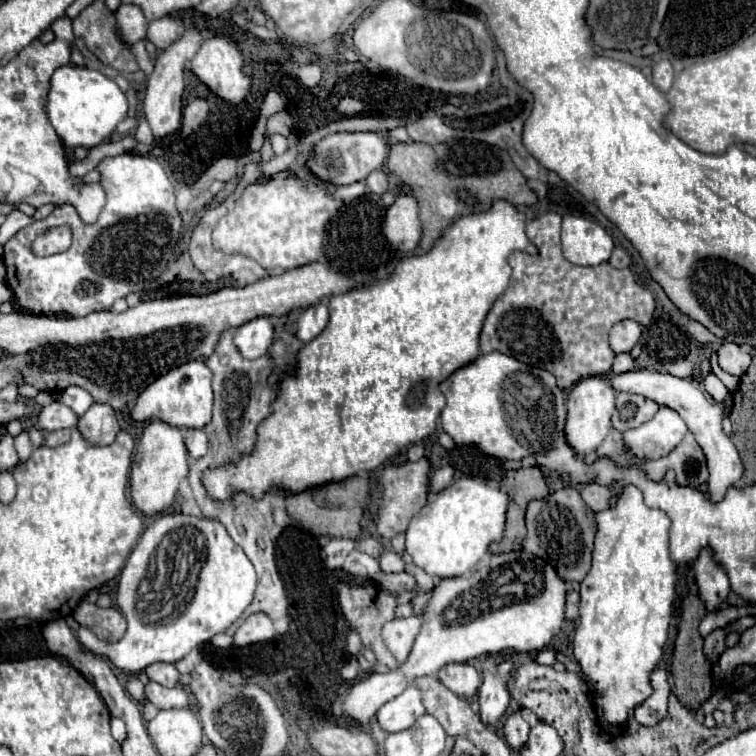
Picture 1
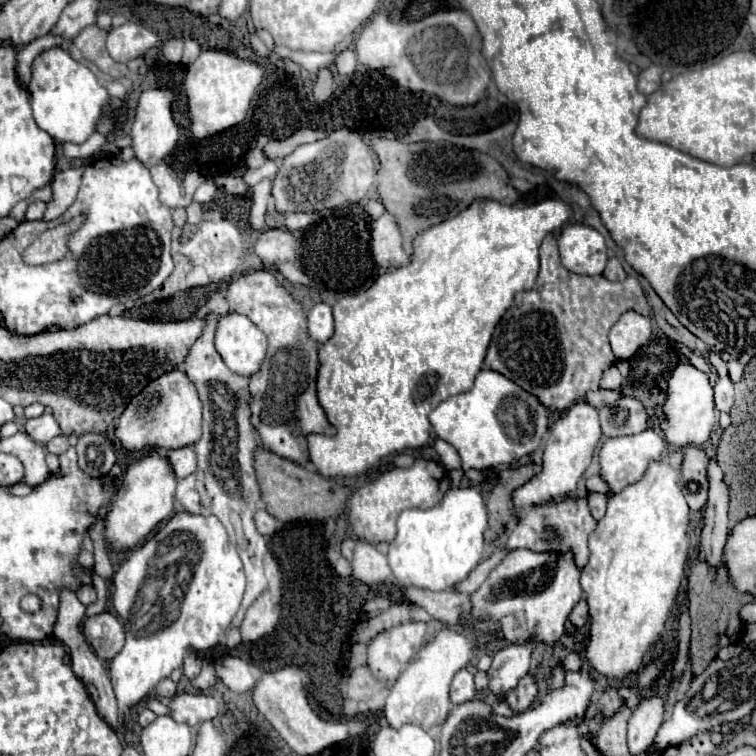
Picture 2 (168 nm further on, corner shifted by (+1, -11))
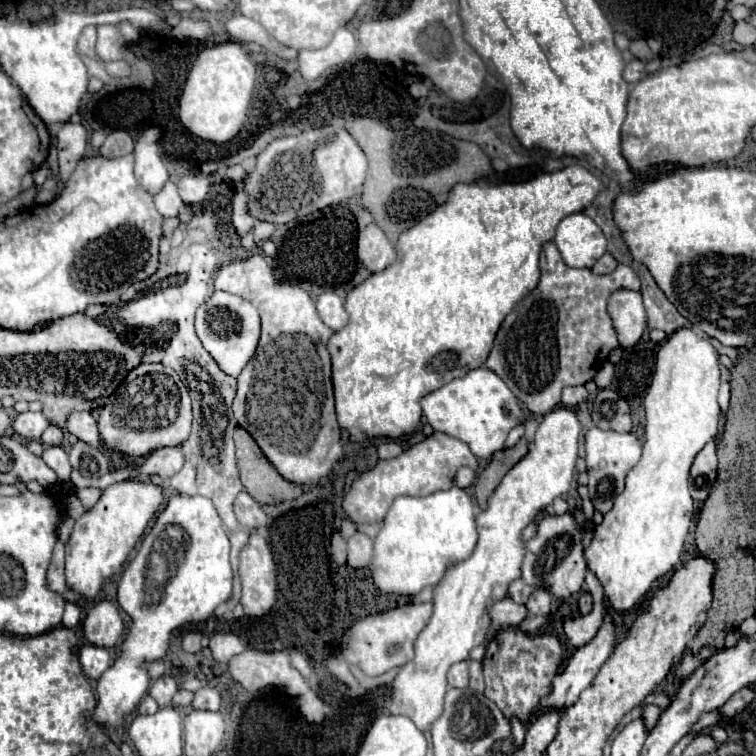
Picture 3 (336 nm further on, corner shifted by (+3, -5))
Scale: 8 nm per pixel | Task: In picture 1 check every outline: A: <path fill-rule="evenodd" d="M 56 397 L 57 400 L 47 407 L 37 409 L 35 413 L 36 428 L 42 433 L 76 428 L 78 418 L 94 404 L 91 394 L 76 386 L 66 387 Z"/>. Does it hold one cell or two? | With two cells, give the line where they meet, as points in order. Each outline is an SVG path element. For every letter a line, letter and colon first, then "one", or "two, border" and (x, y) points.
A: two, border (57, 400), (62, 402), (78, 417)

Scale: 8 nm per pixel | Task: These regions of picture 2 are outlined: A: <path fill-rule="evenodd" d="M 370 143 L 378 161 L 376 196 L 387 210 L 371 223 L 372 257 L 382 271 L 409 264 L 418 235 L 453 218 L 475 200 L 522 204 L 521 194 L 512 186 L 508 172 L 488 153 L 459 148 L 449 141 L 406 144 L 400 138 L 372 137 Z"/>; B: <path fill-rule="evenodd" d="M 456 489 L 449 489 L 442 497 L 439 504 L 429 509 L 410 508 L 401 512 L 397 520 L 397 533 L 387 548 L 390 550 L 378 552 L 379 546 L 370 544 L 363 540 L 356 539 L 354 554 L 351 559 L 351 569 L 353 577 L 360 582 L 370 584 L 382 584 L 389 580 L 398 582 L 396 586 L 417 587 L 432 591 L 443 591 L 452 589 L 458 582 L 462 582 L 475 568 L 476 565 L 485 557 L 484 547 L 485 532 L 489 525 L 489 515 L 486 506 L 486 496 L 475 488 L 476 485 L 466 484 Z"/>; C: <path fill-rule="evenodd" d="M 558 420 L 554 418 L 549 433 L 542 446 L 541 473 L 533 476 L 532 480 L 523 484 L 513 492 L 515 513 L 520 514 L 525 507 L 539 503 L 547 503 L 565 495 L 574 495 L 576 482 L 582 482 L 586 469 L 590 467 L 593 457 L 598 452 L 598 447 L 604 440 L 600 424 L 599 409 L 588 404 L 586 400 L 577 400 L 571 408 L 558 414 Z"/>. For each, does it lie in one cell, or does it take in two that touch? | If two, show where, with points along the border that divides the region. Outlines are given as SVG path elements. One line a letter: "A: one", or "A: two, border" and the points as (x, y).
A: two, border (386, 211), (394, 218), (402, 236), (402, 246), (409, 256)
B: two, border (385, 551), (388, 565), (393, 579)
C: one

